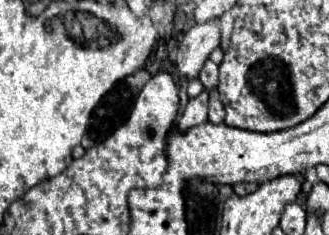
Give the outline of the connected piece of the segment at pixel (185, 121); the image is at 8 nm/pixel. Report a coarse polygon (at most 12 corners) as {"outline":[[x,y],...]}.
{"outline":[[207,92],[187,102],[177,130],[207,122]]}

